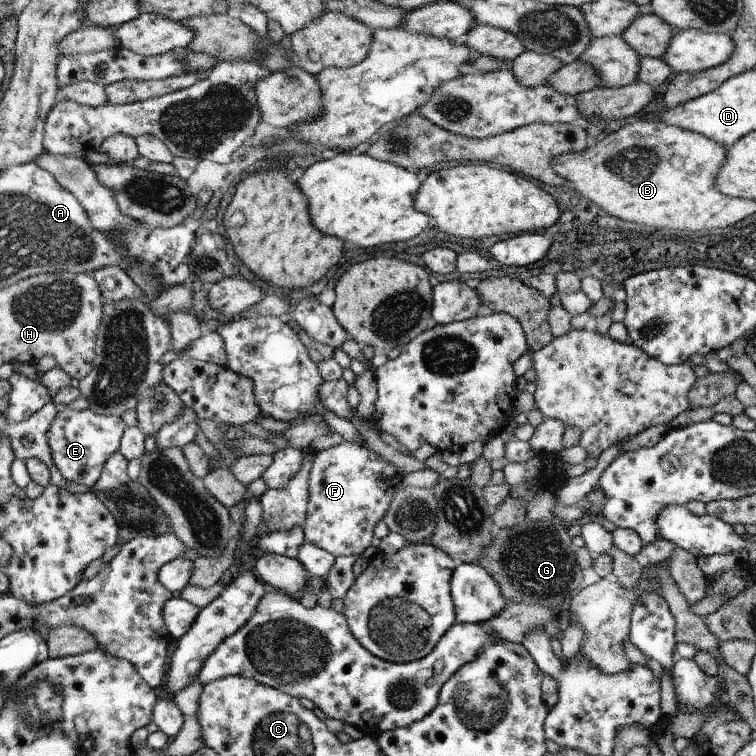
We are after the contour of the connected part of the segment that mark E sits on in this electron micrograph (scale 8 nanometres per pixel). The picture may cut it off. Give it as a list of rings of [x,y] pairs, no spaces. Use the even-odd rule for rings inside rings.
[[[70,406],[60,407],[47,432],[53,463],[66,481],[92,488],[98,482],[106,461],[118,452],[126,429],[122,417],[99,415],[90,408],[76,411]]]

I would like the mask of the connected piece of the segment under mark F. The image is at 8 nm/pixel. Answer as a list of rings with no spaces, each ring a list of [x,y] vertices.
[[[344,440],[340,445],[316,452],[309,477],[308,520],[302,527],[305,540],[327,550],[332,556],[358,556],[370,546],[374,526],[383,520],[405,474],[396,465],[368,450],[368,446]]]

